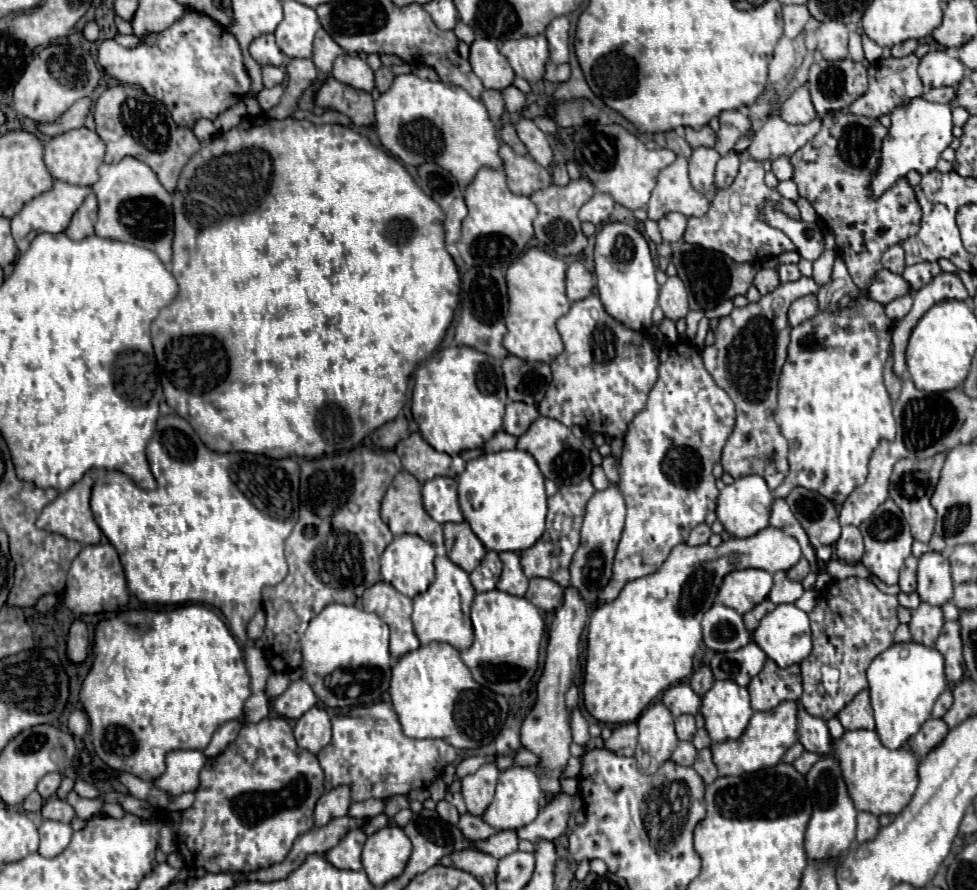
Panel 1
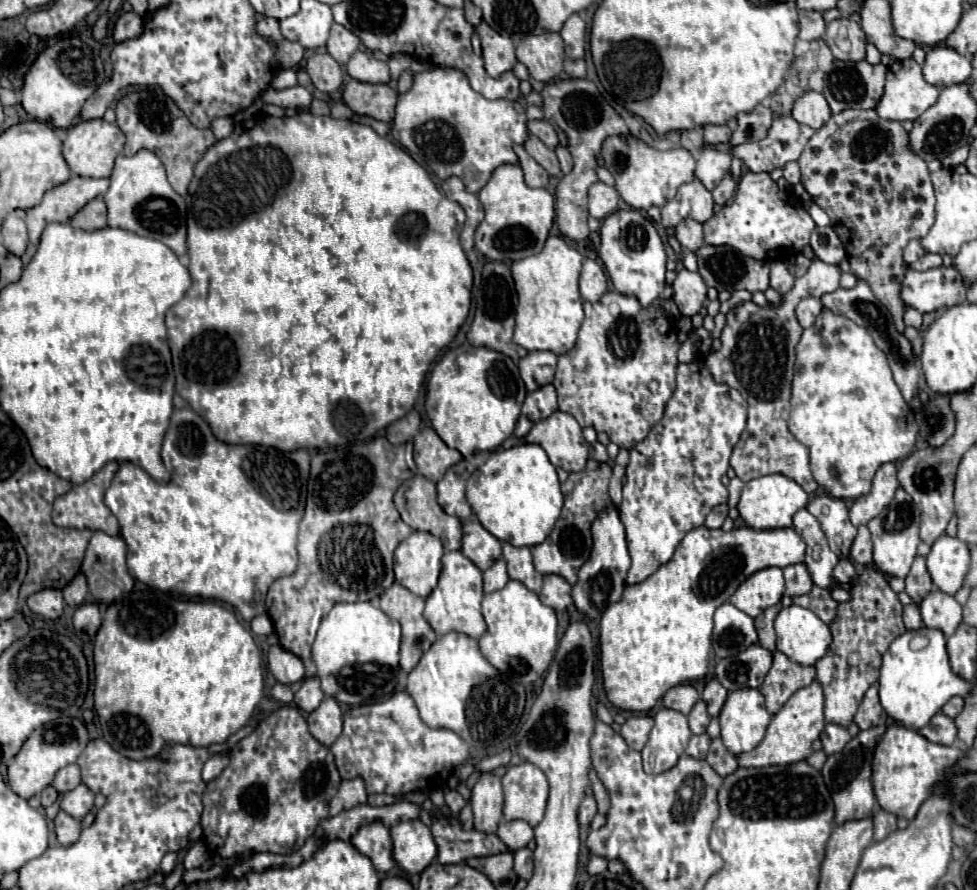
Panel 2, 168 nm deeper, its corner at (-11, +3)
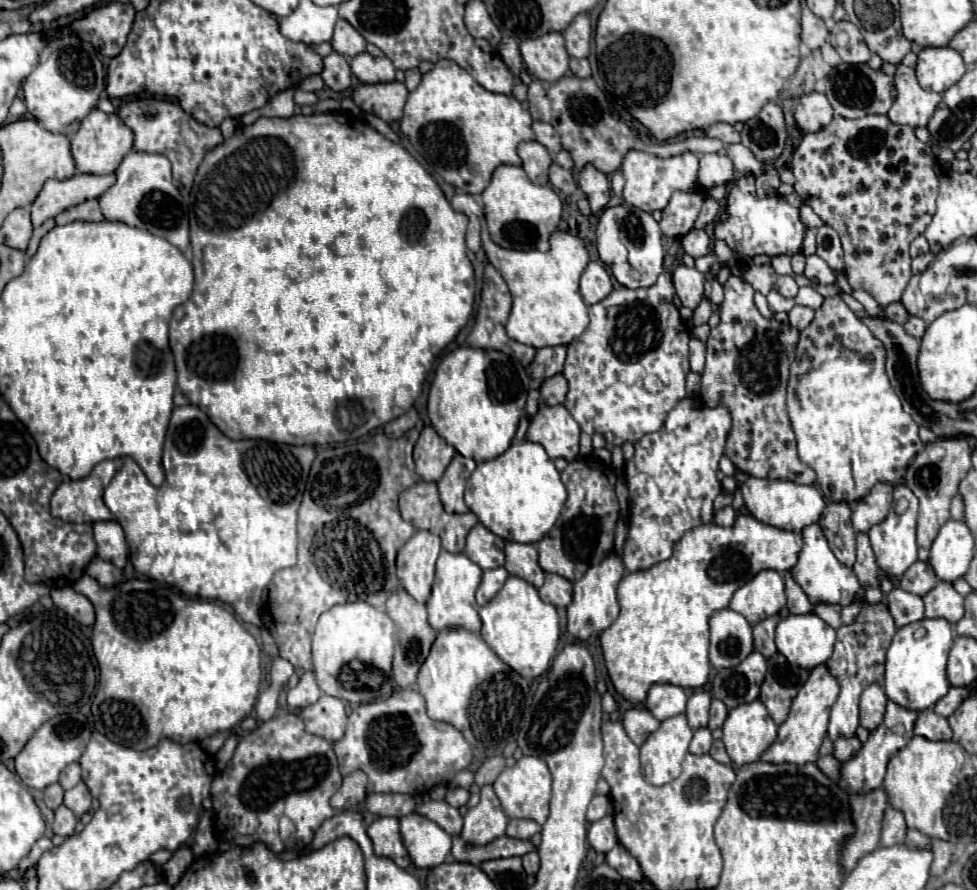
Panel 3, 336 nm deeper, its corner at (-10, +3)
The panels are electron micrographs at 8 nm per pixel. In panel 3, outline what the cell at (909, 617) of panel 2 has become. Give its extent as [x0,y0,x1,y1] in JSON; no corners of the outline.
[886,587,924,627]

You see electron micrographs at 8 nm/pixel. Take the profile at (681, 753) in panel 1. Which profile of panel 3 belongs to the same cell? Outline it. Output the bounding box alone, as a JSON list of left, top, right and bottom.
[690,729,712,755]

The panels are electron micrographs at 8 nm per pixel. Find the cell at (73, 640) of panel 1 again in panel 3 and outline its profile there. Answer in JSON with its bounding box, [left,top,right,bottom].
[50,587,94,627]

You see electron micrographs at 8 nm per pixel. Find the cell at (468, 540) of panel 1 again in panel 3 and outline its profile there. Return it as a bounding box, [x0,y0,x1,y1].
[464,523,504,569]

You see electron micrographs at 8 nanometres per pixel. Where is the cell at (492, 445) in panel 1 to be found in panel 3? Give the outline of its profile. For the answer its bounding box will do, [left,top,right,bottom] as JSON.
[524,390,540,417]

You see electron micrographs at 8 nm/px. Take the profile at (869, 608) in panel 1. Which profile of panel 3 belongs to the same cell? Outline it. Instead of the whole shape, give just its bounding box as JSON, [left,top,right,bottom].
[826,601,896,737]

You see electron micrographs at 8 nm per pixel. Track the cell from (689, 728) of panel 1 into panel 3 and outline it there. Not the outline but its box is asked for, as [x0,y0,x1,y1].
[686,691,710,729]

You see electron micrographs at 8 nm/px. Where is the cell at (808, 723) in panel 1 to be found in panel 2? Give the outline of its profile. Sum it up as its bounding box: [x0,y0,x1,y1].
[821,723,851,755]

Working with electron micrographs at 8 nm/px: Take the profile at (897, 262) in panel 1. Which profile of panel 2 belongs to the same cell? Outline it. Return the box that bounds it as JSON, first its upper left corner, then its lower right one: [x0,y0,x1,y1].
[903,239,925,265]

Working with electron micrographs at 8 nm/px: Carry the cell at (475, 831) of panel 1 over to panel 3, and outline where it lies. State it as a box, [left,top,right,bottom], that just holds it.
[414,801,462,835]

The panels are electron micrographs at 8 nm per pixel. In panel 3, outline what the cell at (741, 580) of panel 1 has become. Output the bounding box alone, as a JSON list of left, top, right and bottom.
[730,571,786,625]

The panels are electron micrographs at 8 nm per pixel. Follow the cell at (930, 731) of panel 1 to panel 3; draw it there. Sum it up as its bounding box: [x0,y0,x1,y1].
[914,709,952,741]

